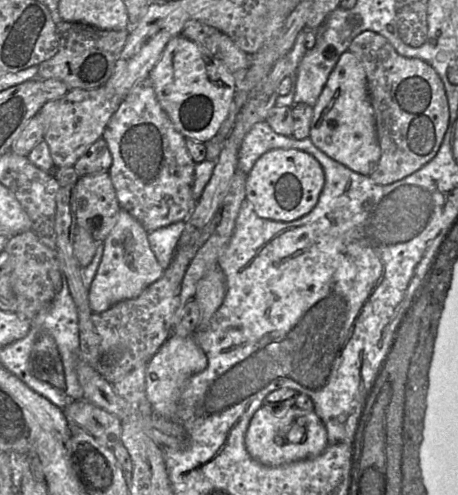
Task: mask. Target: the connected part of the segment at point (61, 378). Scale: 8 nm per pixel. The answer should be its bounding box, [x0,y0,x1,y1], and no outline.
[30,331,65,391]

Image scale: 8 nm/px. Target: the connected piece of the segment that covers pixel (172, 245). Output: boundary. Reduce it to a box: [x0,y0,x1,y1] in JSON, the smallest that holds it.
[148,222,186,270]

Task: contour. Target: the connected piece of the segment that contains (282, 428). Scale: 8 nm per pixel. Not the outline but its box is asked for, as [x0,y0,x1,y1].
[245,404,327,466]

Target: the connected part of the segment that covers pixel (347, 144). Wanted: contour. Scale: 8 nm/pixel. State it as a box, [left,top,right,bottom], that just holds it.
[308,51,381,176]

